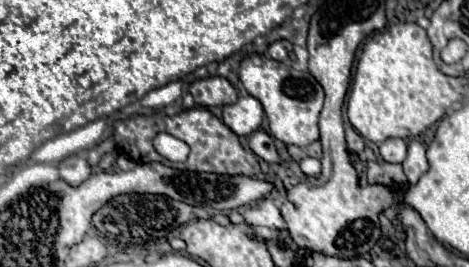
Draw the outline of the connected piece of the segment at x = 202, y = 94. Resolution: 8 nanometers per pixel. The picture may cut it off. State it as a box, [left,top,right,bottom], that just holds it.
[190,76,238,108]

